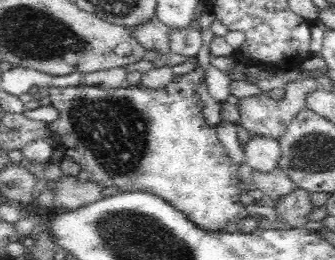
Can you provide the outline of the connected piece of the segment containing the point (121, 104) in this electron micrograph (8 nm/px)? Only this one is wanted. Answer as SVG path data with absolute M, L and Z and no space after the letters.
M201 68L193 69L185 75L174 75L172 81L163 88L151 89L144 87L139 84L138 86L124 85L122 88L105 88L89 85L79 85L77 87L48 87L49 96L51 98L51 106L55 106L59 110L59 117L47 124L47 127L52 133L57 133L61 137L59 146L66 149L72 154L72 158L81 164L83 171L90 175L89 181L95 185L101 185L111 189L111 185L119 187L119 189L143 189L147 193L155 193L157 197L163 197L165 201L168 201L171 205L175 206L175 209L183 212L187 219L191 220L191 223L195 224L196 227L203 229L203 231L217 232L224 229L225 225L229 221L237 221L245 219L247 211L245 205L239 200L241 195L241 189L237 186L239 180L239 167L237 164L227 156L221 141L217 139L217 131L213 125L207 125L207 121L203 119L203 101L197 97L195 93L195 87L197 83L203 79L203 70Z

